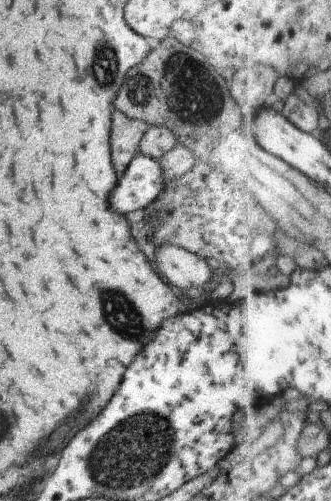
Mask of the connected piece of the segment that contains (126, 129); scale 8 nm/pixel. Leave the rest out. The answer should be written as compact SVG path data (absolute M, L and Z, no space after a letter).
M120 110L112 114L110 146L112 146L112 164L118 174L124 174L128 164L140 154L140 140L149 128L143 121L126 118Z

